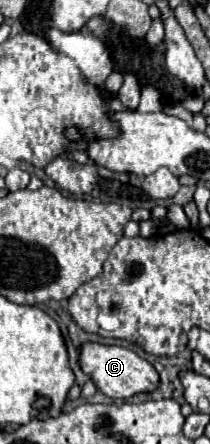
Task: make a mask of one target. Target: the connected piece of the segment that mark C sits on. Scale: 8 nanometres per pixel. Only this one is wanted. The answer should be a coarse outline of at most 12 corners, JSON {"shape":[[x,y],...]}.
{"shape":[[84,343],[78,363],[108,397],[154,391],[158,373],[134,351]]}

